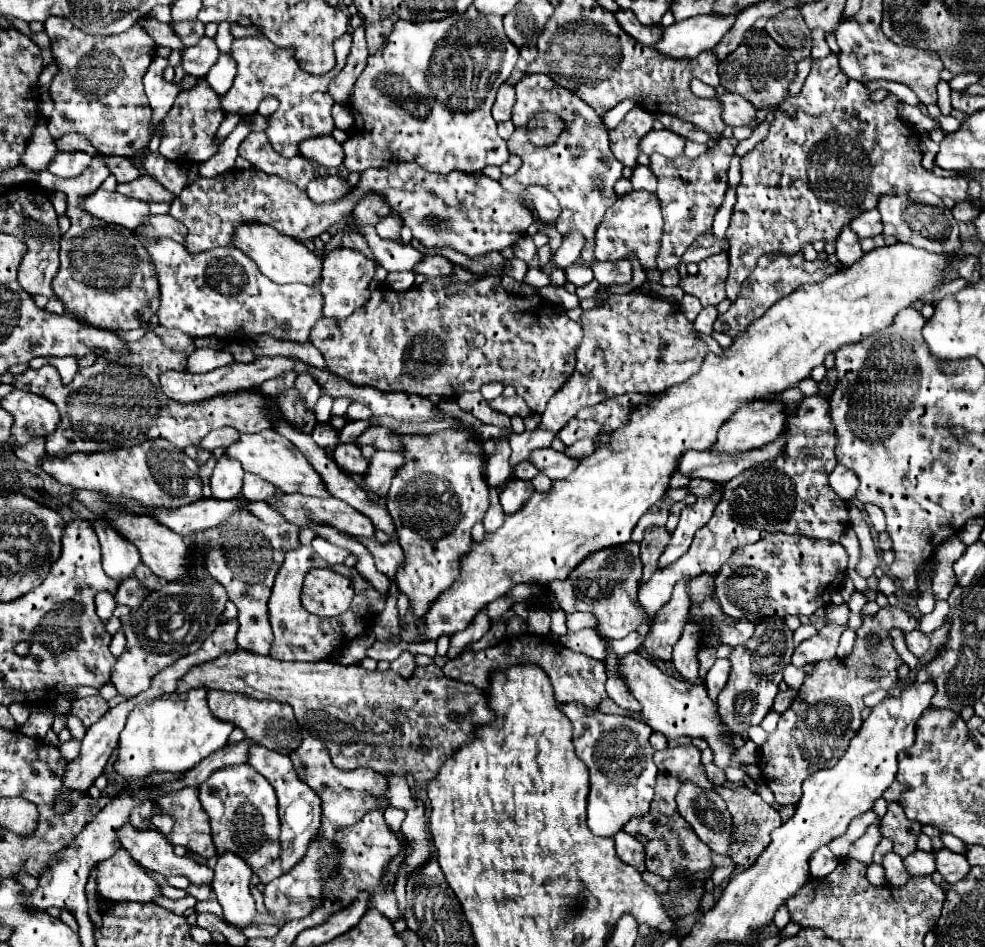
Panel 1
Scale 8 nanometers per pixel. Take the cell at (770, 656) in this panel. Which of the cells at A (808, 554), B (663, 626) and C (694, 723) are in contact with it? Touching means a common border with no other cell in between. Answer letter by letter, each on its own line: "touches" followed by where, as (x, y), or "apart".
A: touches (770, 616)
B: apart
C: touches (717, 711)

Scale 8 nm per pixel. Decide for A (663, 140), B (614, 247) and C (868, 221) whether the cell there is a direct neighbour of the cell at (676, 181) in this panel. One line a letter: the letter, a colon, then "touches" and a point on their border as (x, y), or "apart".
A: touches (663, 155)
B: touches (662, 228)
C: apart

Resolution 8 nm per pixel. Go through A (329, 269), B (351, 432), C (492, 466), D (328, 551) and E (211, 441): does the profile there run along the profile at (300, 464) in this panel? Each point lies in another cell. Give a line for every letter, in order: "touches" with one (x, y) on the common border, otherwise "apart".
A: apart
B: apart
C: apart
D: apart
E: touches (234, 441)

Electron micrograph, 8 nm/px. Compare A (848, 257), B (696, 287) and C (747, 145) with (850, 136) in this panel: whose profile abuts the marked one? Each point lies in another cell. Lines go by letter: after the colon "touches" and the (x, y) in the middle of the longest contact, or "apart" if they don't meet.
A: touches (840, 232)
B: touches (727, 273)
C: touches (758, 144)

